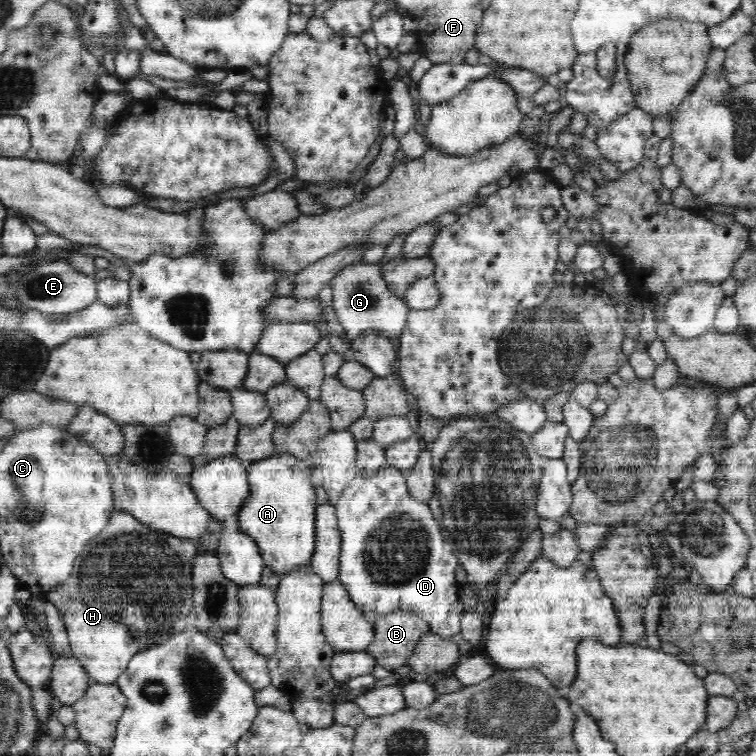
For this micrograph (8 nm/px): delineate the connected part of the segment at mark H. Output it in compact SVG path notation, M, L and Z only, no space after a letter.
M120 509L111 514L108 524L94 540L88 540L69 578L54 592L46 594L44 600L58 608L73 656L84 665L92 683L114 683L134 655L166 642L187 627L193 608L192 569L198 552L198 540L153 529Z

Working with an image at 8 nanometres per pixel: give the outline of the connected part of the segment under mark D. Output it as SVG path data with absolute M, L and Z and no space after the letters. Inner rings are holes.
M382 467L372 476L357 476L338 497L335 504L338 530L341 532L339 581L349 590L350 598L362 608L364 617L378 621L380 615L410 609L420 613L429 623L429 630L451 639L461 630L464 610L459 603L460 583L456 580L458 557L444 540L439 522L427 503L409 492L406 484L408 469Z

